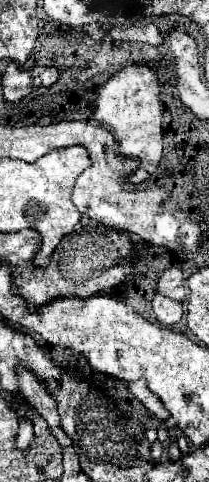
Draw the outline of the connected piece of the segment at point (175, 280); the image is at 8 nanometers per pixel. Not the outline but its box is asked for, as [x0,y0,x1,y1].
[158,266,186,302]

